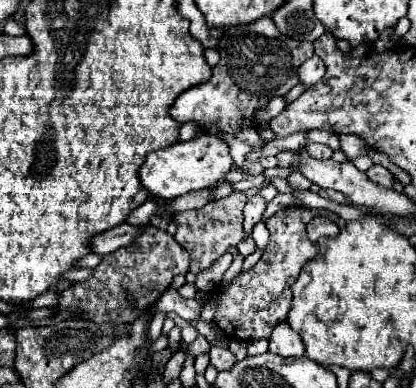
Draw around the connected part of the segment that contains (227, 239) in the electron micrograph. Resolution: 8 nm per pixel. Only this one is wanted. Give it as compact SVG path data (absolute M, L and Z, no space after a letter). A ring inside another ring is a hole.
M235 192L227 198L213 200L205 204L199 210L187 210L187 212L175 212L175 224L177 224L177 234L175 240L191 250L191 260L193 268L207 270L211 268L217 258L227 252L231 246L237 246L243 240L243 206L247 202L247 196L243 192Z

